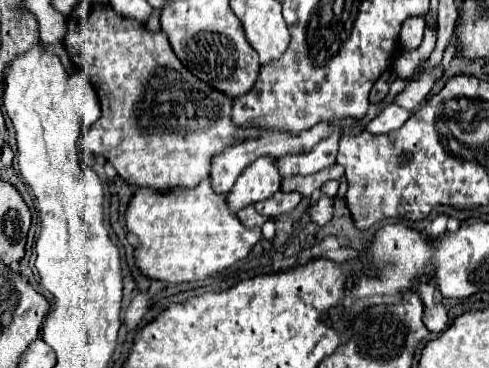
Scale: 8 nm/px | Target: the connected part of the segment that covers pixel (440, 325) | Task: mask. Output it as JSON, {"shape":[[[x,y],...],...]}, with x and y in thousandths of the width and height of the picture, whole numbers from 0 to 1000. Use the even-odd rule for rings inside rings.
{"shape":[[[890,826],[885,837],[869,842],[869,859],[865,859],[865,875],[873,886],[877,902],[885,908],[898,908],[914,891],[918,880],[918,864],[914,864],[914,837],[906,826]]]}

